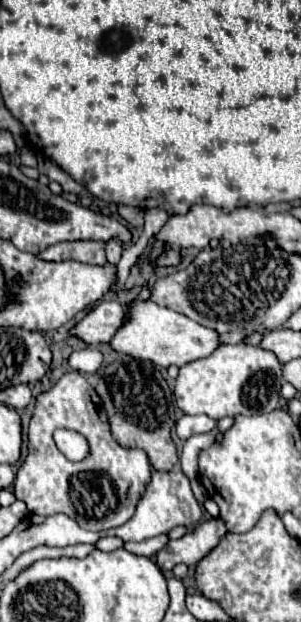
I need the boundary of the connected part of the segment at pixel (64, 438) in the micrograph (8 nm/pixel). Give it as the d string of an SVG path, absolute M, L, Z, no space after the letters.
M58 429L54 433L54 441L70 461L82 461L88 455L88 443L80 433Z

